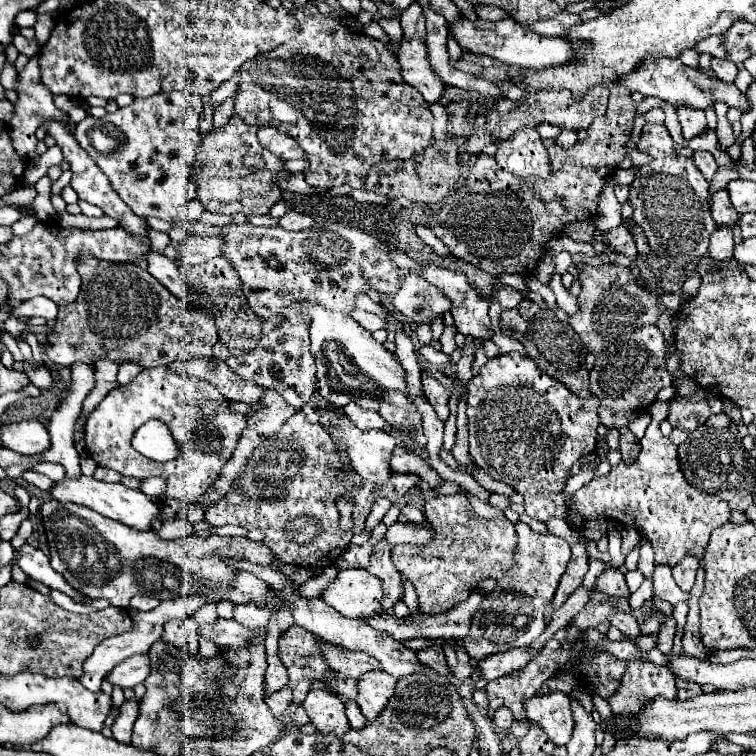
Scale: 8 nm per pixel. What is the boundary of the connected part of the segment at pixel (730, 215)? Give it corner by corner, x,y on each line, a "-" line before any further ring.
725,189
717,191
713,197
711,197
711,215
715,219
717,225
735,225
741,215
733,209
731,201
729,201
729,195

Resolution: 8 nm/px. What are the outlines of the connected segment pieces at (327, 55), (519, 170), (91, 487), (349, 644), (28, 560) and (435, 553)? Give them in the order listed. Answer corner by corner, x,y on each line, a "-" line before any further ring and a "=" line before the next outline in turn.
305,3
301,7
293,9
301,31
295,39
291,39
289,43
269,51
269,53
261,53
259,57
253,57
251,61
247,61
241,69
239,69
239,89
235,95
235,115
243,117
243,121
247,121
249,125
271,125
277,127
279,131
285,131
289,137
293,137
295,141
299,141
299,147
305,153
305,159
309,161
309,167
303,171
305,181
309,185
319,185
319,187
339,187
343,183
349,183
353,189
363,189
365,179
369,175
369,169
375,163
383,163
383,161
391,161
391,159
409,159
415,153
421,153
425,147
429,147
433,143
433,115
429,111
429,105
423,101
423,97
419,97
419,93
415,93
415,89
411,89
411,85
407,85
401,77
401,69
397,63
397,55
381,41
367,37
363,33
357,31
349,31
345,29
339,21
325,17
319,13
319,9
311,3
=
519,129
507,141
497,145
495,155
497,167
501,171
509,171
517,177
551,177
549,153
537,133
537,129
=
79,477
79,479
63,479
51,489
51,497
57,501
67,501
67,503
77,503
85,505
109,519
115,519
131,529
139,531
151,531
155,523
161,523
161,509
155,501
151,501
147,495
143,495
137,489
127,489
121,483
103,483
93,477
=
223,559
227,565
239,569
239,571
249,571
253,575
257,575
261,581
265,581
269,587
273,587
275,591
281,593
281,599
289,605
291,613
293,613
293,619
295,619
295,625
315,633
319,639
325,639
329,643
337,643
345,649
351,649
351,651
365,651
369,653
371,657
375,657
383,669
393,675
395,679
399,677
405,677
405,675
411,675
411,673
419,673
423,669
423,663
417,659
417,653
407,649
403,643
395,641
391,635
385,635
381,631
375,631
371,625
367,625
367,621
363,619
347,619
343,617
341,613
337,613
335,609
331,609
321,597
313,597
313,599
305,599
305,597
299,597
297,595
297,587
287,581
277,569
271,569
271,567
263,567
263,565
255,565
255,563
249,563
249,561
239,561
239,559
=
25,543
23,549
21,549
19,553
15,553
15,555
19,557
19,567
21,567
31,579
35,579
35,581
39,581
39,583
45,583
47,587
57,589
57,591
69,595
69,597
71,597
75,603
79,603
79,605
87,601
85,595
81,595
77,589
73,589
63,577
59,577
59,573
55,573
55,571
51,569
49,557
43,555
43,551
39,551
37,547
=
443,511
441,529
435,531
435,537
427,545
397,545
391,549
391,561
417,589
421,613
437,615
465,601
479,587
481,579
503,577
513,563
515,539
515,527
507,519
485,521
473,515
467,523
449,523
449,515

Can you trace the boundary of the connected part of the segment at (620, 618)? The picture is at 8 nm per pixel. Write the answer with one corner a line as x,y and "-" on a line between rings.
621,611
611,613
611,625
617,627
621,633
625,633
625,635
627,635
629,639
633,639
633,641
641,635
637,619
635,619
633,615
629,615
629,613
621,613

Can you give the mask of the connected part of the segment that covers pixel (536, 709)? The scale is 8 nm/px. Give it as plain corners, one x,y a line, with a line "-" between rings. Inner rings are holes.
559,691
549,695
535,695
523,701
527,719
535,721
555,745
567,745
571,739
575,721
571,713
571,699

